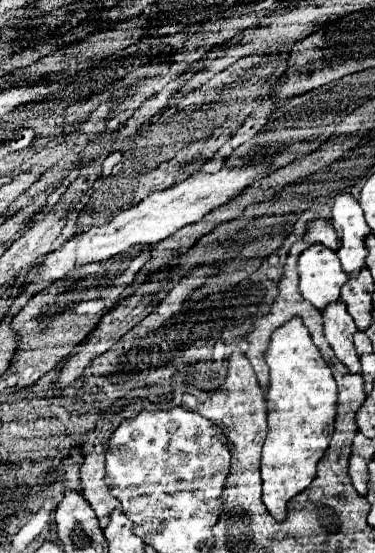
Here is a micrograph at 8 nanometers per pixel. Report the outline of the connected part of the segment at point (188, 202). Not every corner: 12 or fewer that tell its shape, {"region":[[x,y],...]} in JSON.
{"region":[[259,166],[199,172],[153,192],[109,226],[63,242],[35,266],[27,296],[77,266],[157,244],[227,204]]}

